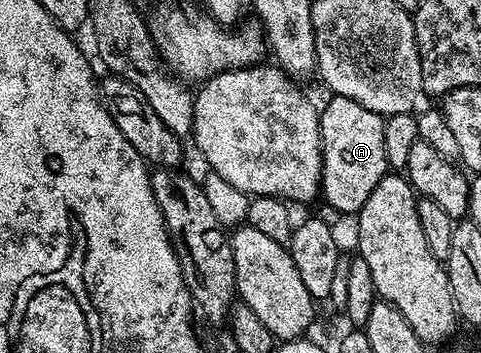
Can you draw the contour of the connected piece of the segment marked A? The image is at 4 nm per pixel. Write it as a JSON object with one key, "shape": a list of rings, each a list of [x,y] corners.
{"shape":[[[339,98],[329,99],[331,102],[320,110],[320,140],[322,141],[322,188],[321,197],[334,210],[342,214],[357,215],[364,208],[364,200],[372,196],[372,188],[380,184],[380,180],[388,173],[386,157],[384,156],[384,124],[383,115],[364,108],[364,104],[356,104],[356,100]]]}

